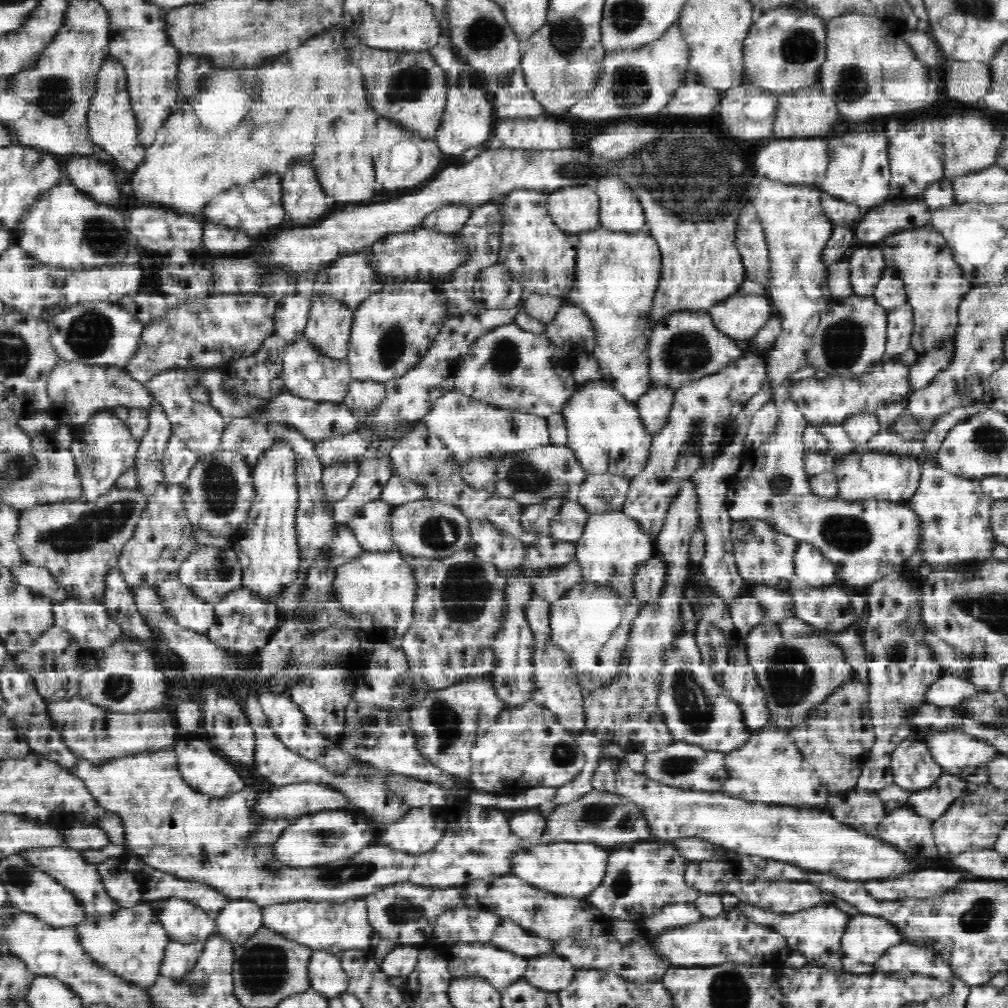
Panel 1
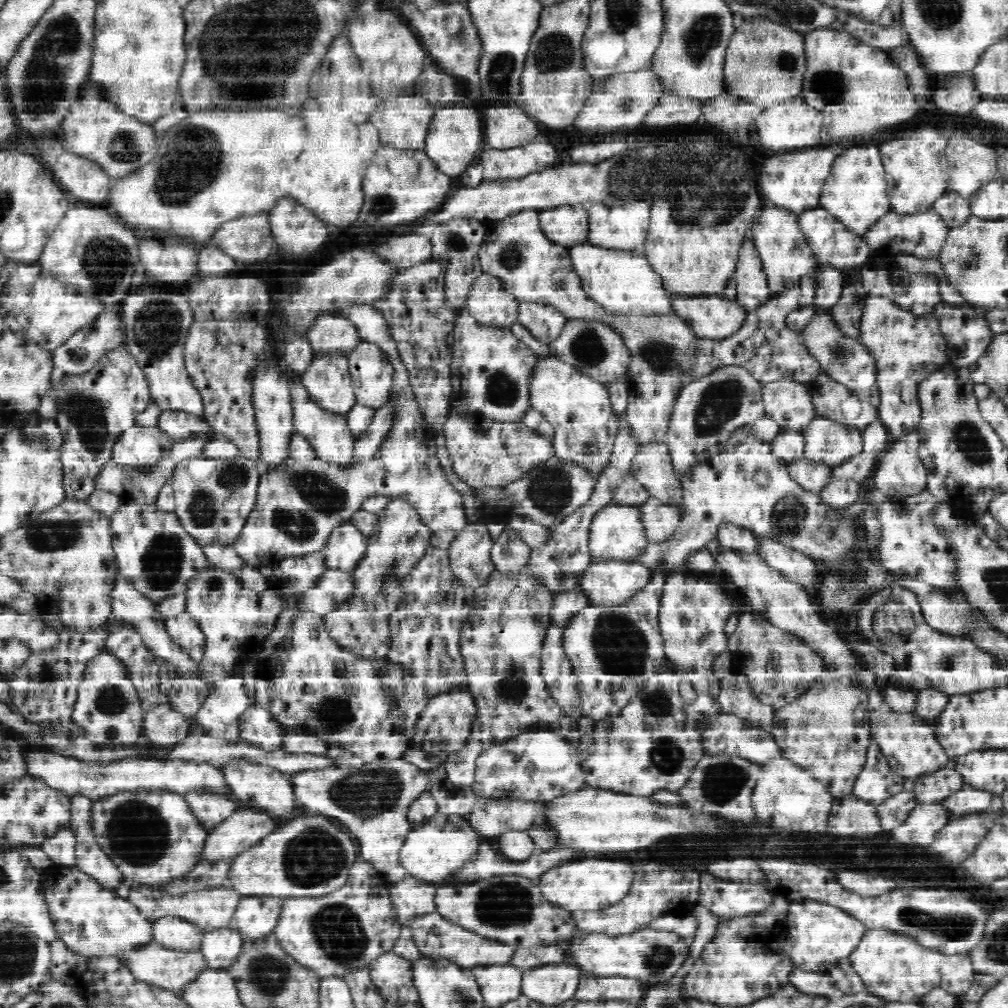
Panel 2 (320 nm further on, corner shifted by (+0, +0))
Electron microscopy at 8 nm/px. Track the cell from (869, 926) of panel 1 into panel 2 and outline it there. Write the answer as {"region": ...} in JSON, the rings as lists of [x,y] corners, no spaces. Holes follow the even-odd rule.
{"region":[[[884,928],[864,930],[864,936],[849,954],[854,970],[863,978],[868,992],[887,1000],[918,1002],[924,990],[940,987],[947,991],[968,990],[975,976],[973,960],[967,954],[946,955],[920,946],[914,938]]]}

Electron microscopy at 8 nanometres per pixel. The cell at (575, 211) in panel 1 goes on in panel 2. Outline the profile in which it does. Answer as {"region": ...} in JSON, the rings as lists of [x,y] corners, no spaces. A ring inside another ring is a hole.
{"region":[[[582,202],[564,203],[540,210],[544,234],[570,248],[589,237],[589,209]]]}

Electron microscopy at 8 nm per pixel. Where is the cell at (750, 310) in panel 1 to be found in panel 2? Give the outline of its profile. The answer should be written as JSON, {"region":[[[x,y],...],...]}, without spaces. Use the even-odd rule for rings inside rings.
{"region":[[[722,294],[671,298],[672,309],[684,316],[702,339],[720,340],[738,334],[750,312],[743,303],[728,300]]]}

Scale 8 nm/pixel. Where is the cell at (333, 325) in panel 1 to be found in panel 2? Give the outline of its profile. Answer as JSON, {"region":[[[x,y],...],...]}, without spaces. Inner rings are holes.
{"region":[[[344,350],[316,351],[301,378],[304,386],[308,386],[308,394],[320,404],[320,407],[347,413],[357,402],[352,375],[349,371],[349,355]]]}

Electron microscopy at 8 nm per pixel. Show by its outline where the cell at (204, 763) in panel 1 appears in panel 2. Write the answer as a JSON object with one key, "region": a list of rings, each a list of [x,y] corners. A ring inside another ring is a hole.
{"region":[[[207,786],[192,788],[184,794],[186,803],[205,826],[214,827],[236,811],[239,803],[229,792]]]}

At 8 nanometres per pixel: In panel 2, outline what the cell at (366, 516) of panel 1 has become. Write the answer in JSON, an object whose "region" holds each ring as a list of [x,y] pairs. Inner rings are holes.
{"region":[[[346,520],[331,531],[330,539],[323,548],[328,568],[353,568],[366,557],[370,538],[355,525],[353,520]]]}

